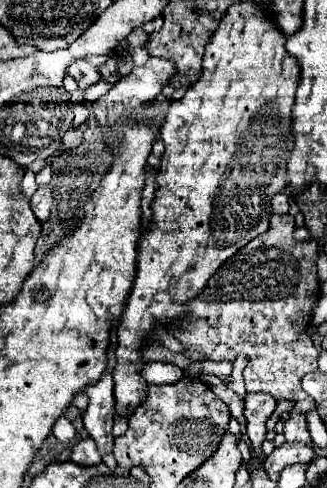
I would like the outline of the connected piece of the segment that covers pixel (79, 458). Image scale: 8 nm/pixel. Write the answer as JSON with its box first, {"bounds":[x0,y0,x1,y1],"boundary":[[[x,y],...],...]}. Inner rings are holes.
{"bounds":[72,438,102,466],"boundary":[[[86,438],[86,440],[80,440],[80,442],[74,444],[74,448],[72,448],[72,460],[78,462],[78,464],[82,464],[82,466],[92,466],[92,464],[102,462],[100,452],[98,452],[98,448],[96,448],[96,444],[94,444],[92,438]]]}

